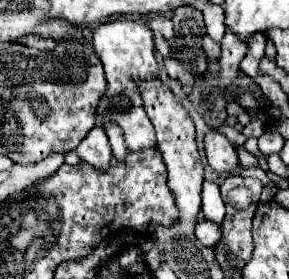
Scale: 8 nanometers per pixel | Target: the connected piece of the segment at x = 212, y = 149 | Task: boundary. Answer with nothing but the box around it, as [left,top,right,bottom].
[205,130,239,172]

